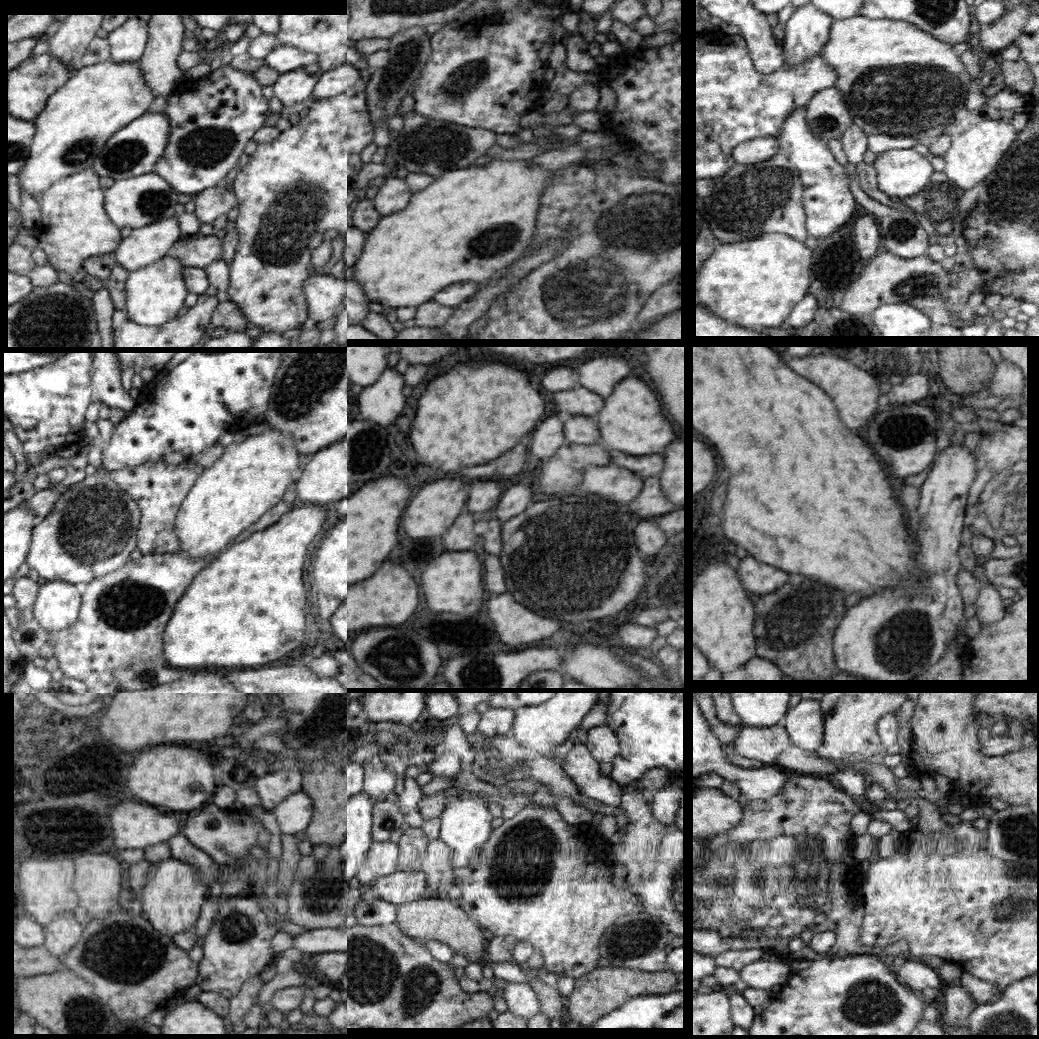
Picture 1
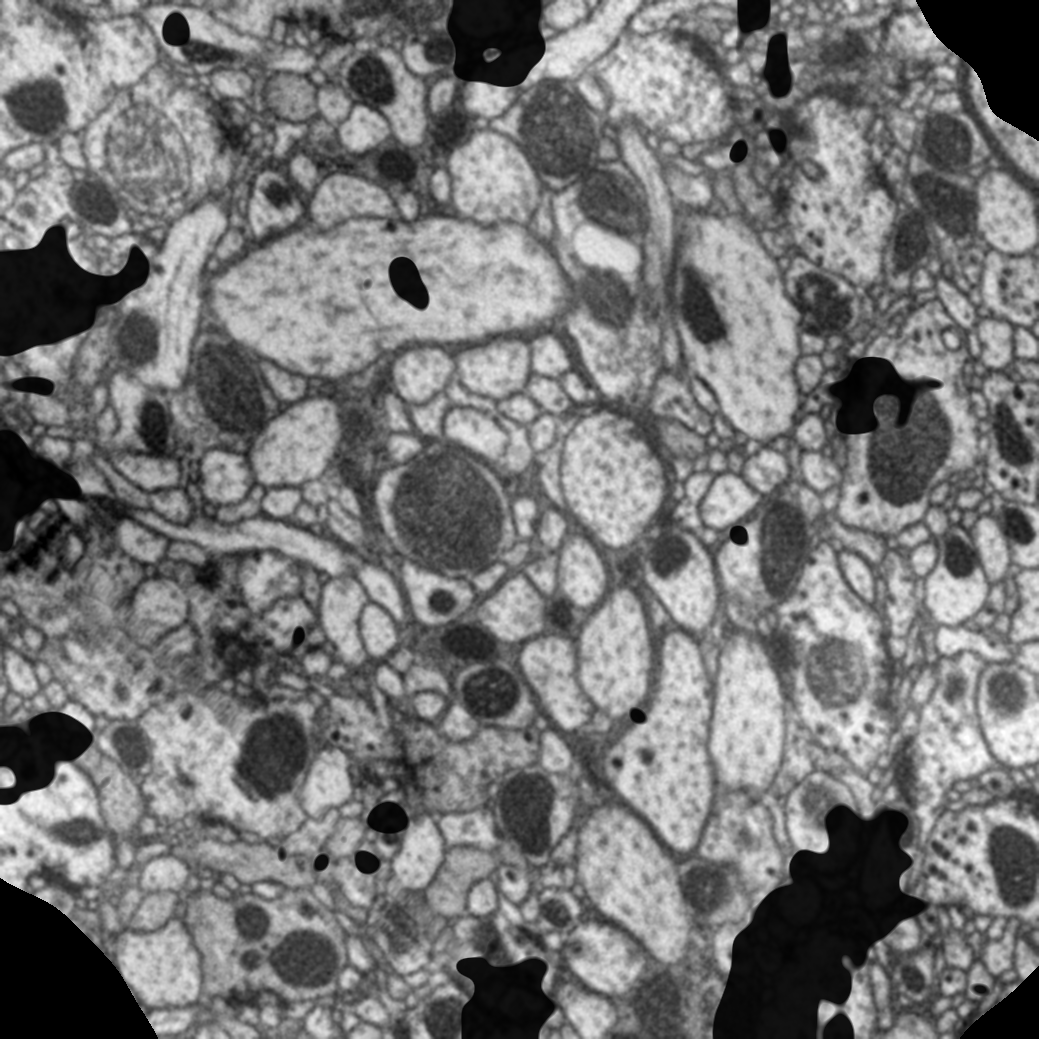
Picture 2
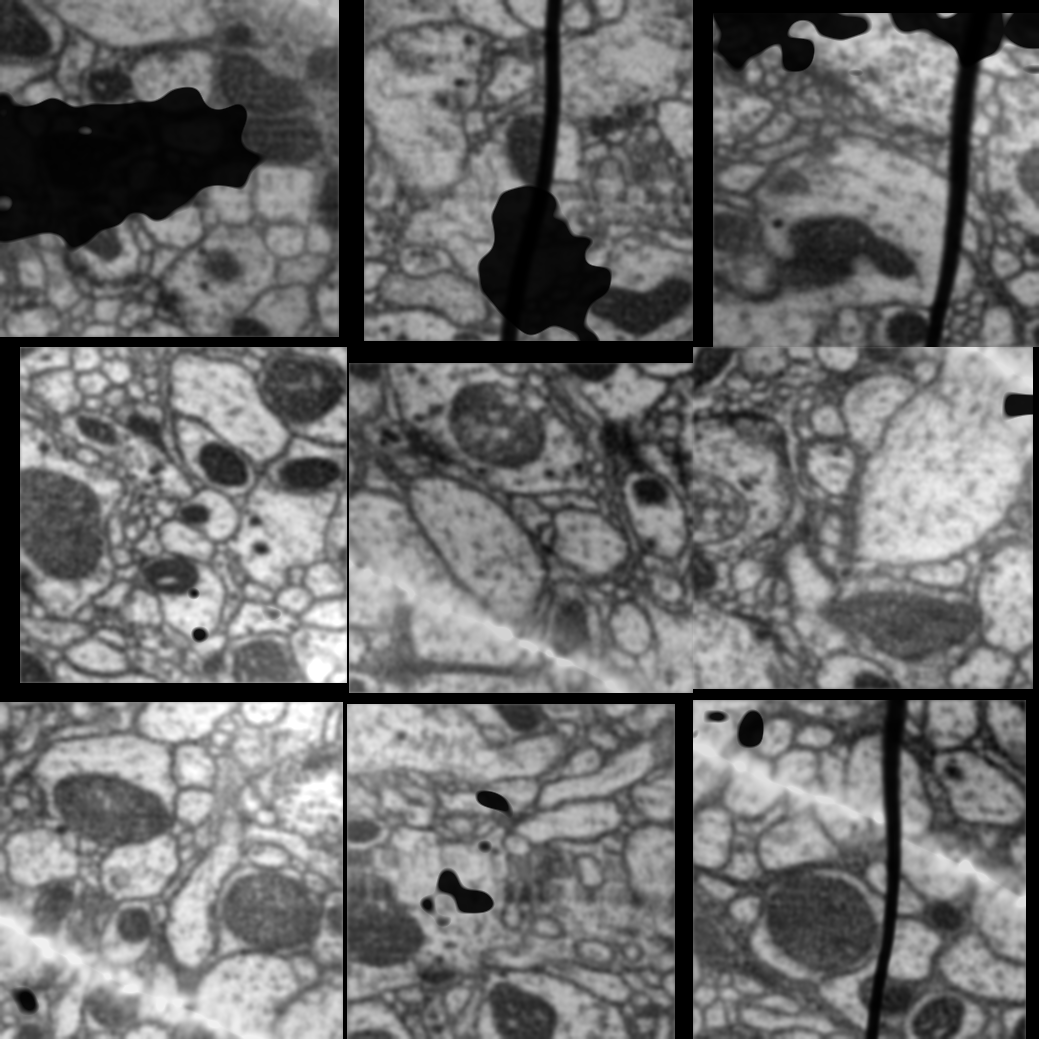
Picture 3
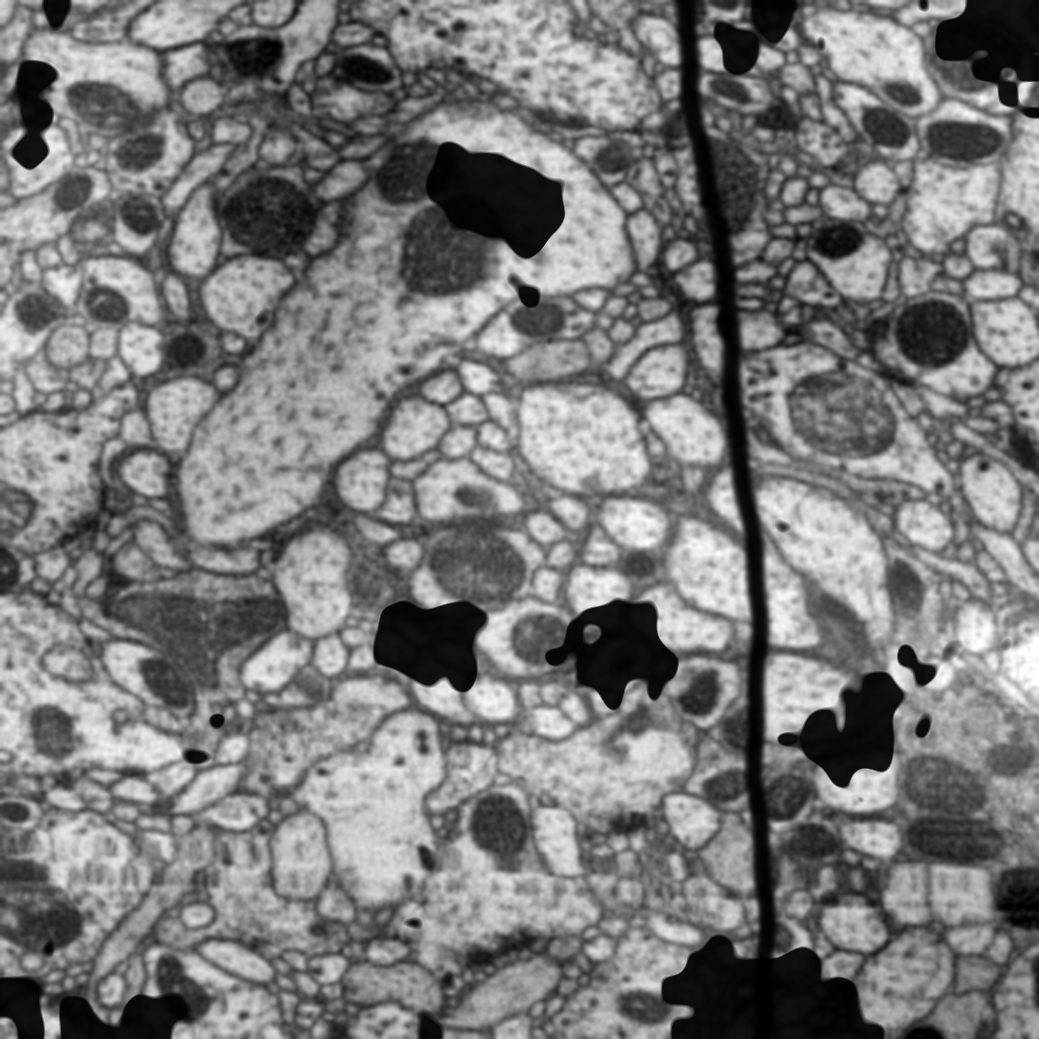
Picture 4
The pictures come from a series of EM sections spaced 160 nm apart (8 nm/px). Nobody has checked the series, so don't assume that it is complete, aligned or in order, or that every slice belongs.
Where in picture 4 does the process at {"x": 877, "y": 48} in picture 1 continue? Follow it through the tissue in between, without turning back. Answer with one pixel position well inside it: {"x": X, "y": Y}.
{"x": 106, "y": 88}

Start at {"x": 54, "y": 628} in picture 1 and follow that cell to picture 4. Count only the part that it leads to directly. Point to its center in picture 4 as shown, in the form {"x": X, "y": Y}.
{"x": 974, "y": 630}

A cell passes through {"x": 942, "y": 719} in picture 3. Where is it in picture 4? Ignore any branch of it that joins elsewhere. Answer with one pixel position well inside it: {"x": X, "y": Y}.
{"x": 657, "y": 375}

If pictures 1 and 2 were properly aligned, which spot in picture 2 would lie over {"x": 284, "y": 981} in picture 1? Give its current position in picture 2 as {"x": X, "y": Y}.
{"x": 381, "y": 1030}

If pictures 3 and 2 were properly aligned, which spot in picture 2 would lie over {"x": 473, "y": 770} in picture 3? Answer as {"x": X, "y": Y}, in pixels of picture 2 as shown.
{"x": 77, "y": 428}

